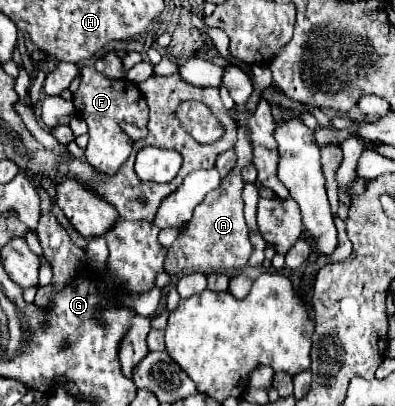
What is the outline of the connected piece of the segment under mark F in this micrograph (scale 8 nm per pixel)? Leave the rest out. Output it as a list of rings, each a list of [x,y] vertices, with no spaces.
[[[88,61],[82,65],[82,83],[74,93],[74,105],[88,123],[90,141],[84,157],[104,175],[118,173],[132,151],[132,139],[124,133],[120,123],[132,123],[136,127],[146,127],[148,123],[148,105],[138,85],[130,81],[110,81],[94,69],[94,61]]]

